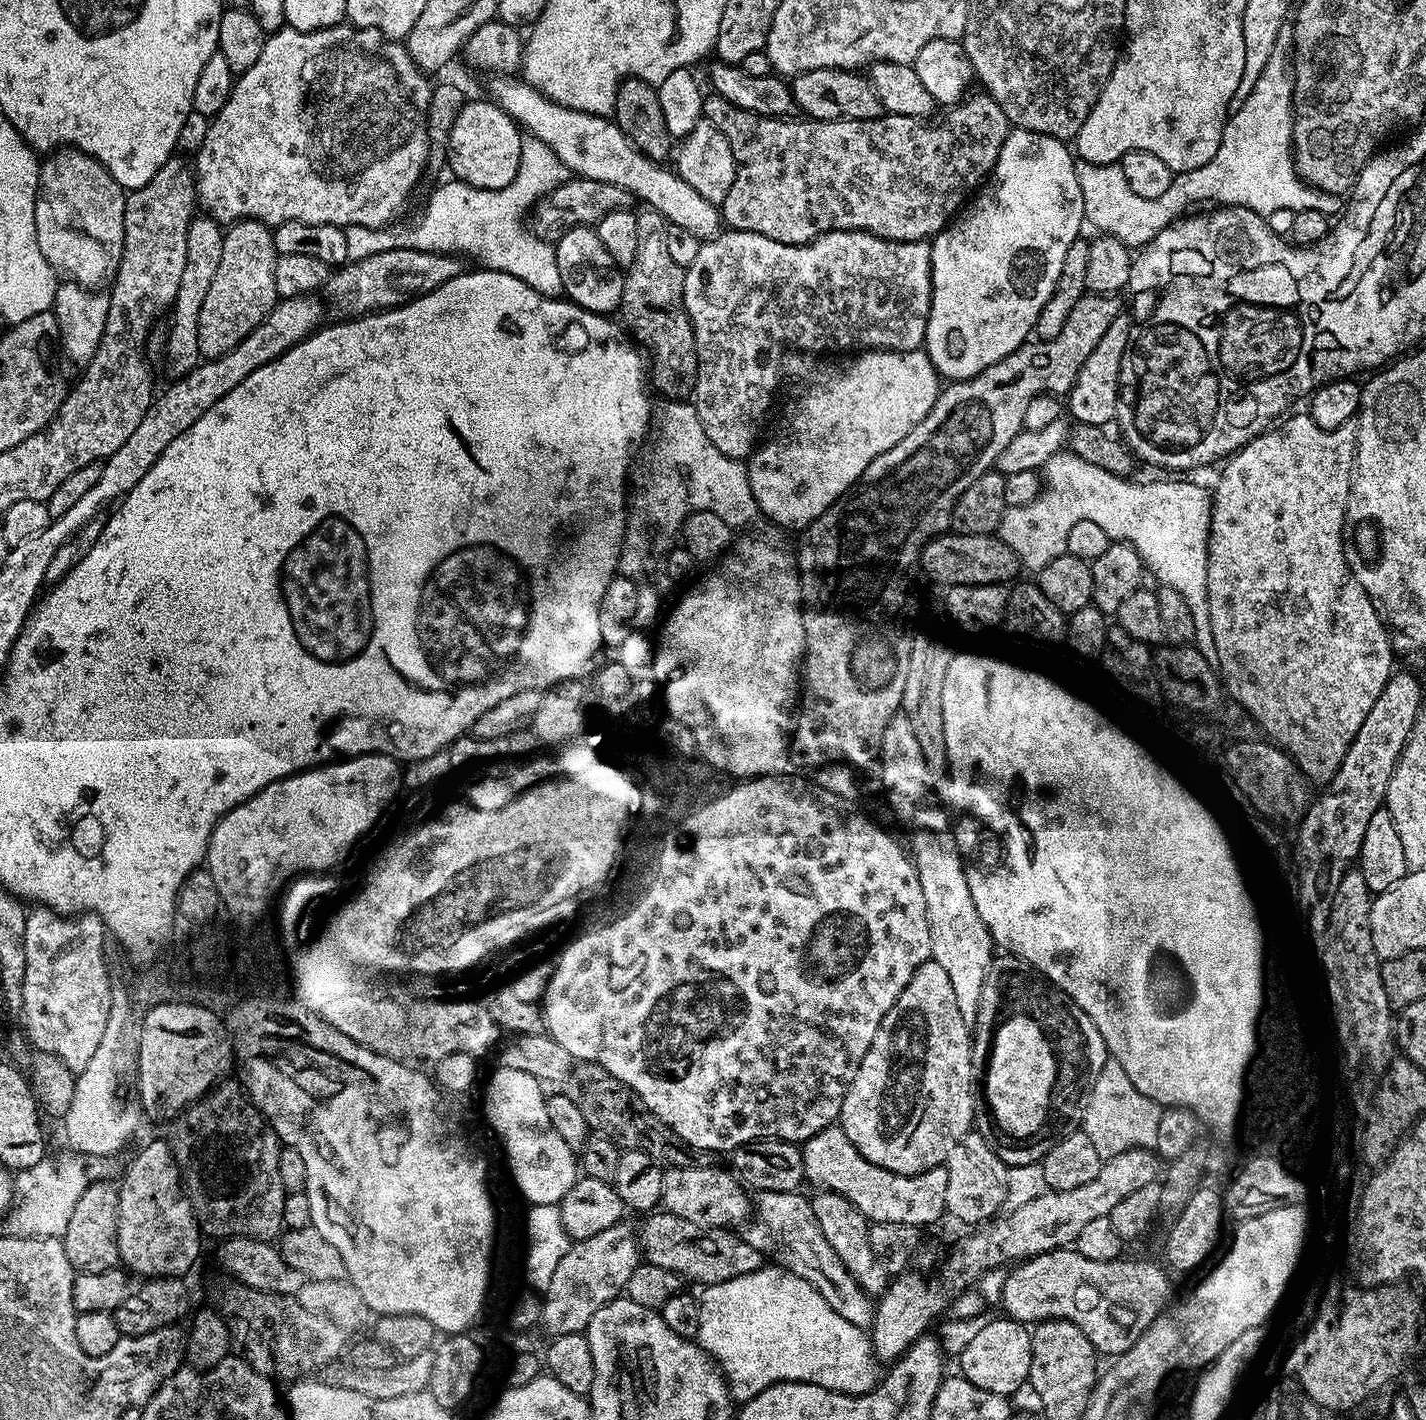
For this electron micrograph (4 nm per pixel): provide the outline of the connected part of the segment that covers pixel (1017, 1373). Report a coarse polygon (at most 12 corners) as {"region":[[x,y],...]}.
{"region":[[980,1322],[967,1333],[958,1375],[990,1401],[1027,1385],[1027,1324]]}

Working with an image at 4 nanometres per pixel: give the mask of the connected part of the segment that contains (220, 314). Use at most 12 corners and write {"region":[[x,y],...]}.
{"region":[[269,225],[224,232],[198,318],[205,361],[278,303]]}

